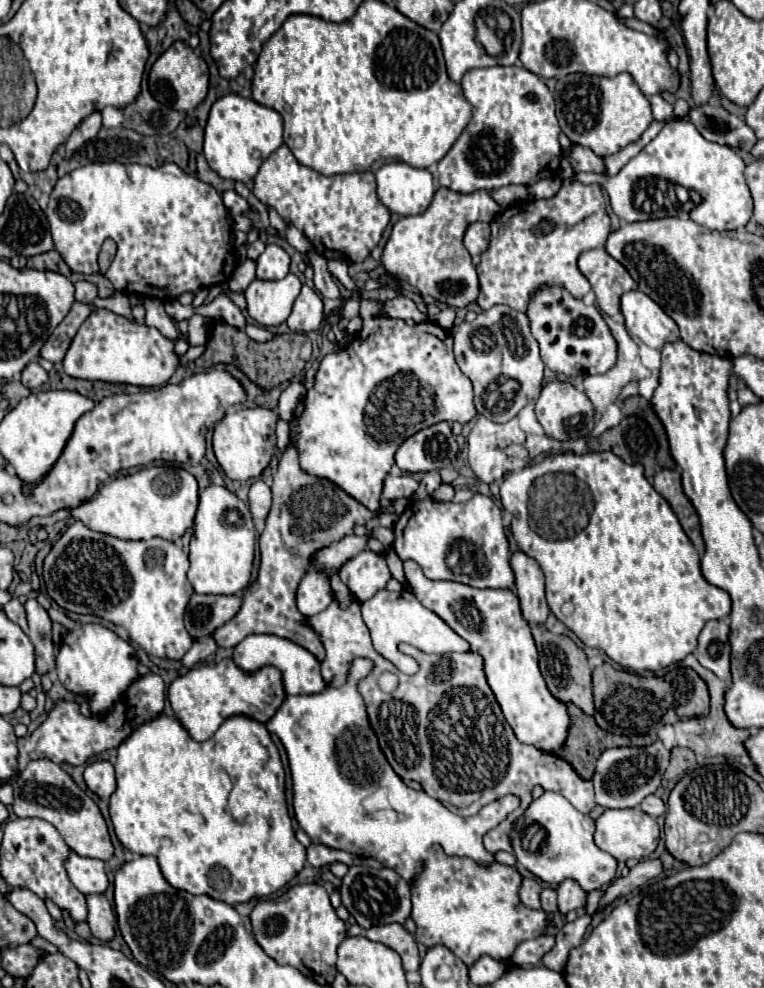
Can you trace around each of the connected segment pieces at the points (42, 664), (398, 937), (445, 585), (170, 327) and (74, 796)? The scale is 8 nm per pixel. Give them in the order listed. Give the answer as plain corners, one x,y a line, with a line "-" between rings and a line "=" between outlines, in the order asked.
26,601
26,615
28,615
28,637
36,649
36,673
44,675
54,669
54,643
52,643
52,621
46,609
36,601
=
388,923
388,925
378,925
366,931
366,937
370,941
378,941
390,949
394,949
402,957
402,965
406,971
418,971
420,967
420,957
418,957
418,947
414,937
404,929
400,923
=
404,561
404,575
416,599
464,637
474,653
484,657
488,683
518,741
534,745
544,753
562,749
570,729
568,707
546,687
538,669
538,651
530,627
522,617
518,597
510,589
474,589
456,581
426,579
416,561
=
148,297
144,301
146,307
146,325
148,327
156,327
166,339
178,339
178,331
174,327
174,321
168,317
168,313
164,311
164,303
156,297
=
36,759
30,761
24,771
20,771
12,779
14,787
14,813
18,817
40,817
48,823
52,823
66,845
80,853
82,857
94,857
94,859
110,859
114,853
106,821
94,803
92,797
88,797
74,779
56,763
50,759

